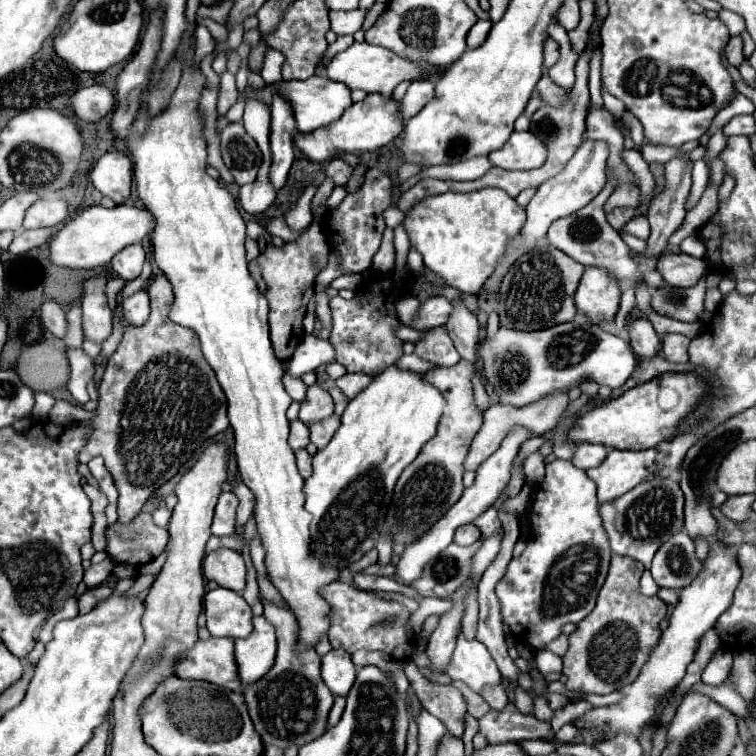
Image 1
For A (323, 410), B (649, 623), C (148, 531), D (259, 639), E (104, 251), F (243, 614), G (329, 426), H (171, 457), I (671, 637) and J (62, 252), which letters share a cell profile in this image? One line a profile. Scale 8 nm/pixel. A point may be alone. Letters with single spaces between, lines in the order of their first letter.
A
B
C
D
E J
F
G
H
I

